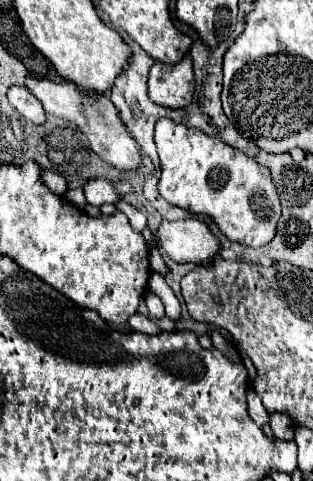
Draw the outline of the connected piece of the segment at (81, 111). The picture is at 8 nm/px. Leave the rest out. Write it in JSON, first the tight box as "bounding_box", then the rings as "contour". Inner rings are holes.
{"bounding_box":[24,75,142,171],"contour":[[[28,75],[24,79],[24,87],[28,87],[32,91],[32,95],[38,97],[38,101],[44,105],[46,113],[78,125],[78,129],[88,137],[92,151],[100,159],[104,159],[106,163],[110,163],[118,171],[138,171],[142,167],[140,145],[136,143],[136,139],[126,129],[126,123],[122,121],[118,107],[110,101],[108,95],[94,93],[94,91],[84,93],[84,91],[80,91],[78,85],[74,85],[70,81],[56,83],[50,79],[34,79],[32,75]]]}

